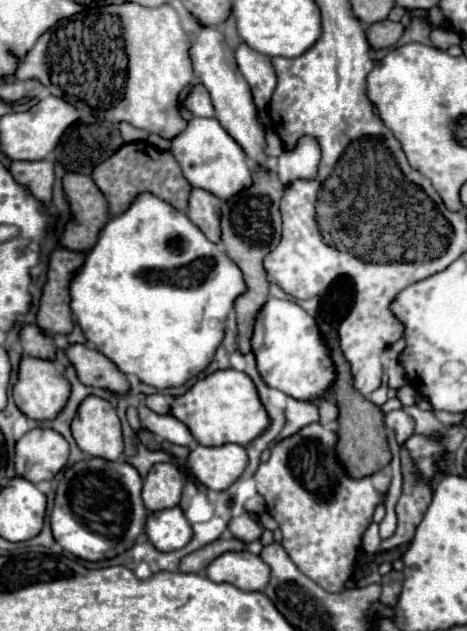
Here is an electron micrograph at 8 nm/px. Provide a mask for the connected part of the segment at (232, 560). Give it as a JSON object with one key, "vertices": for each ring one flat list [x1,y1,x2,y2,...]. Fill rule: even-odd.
{"vertices":[[250,551,224,553,206,571,212,581,236,585,242,591,264,591,270,581,270,567]]}

